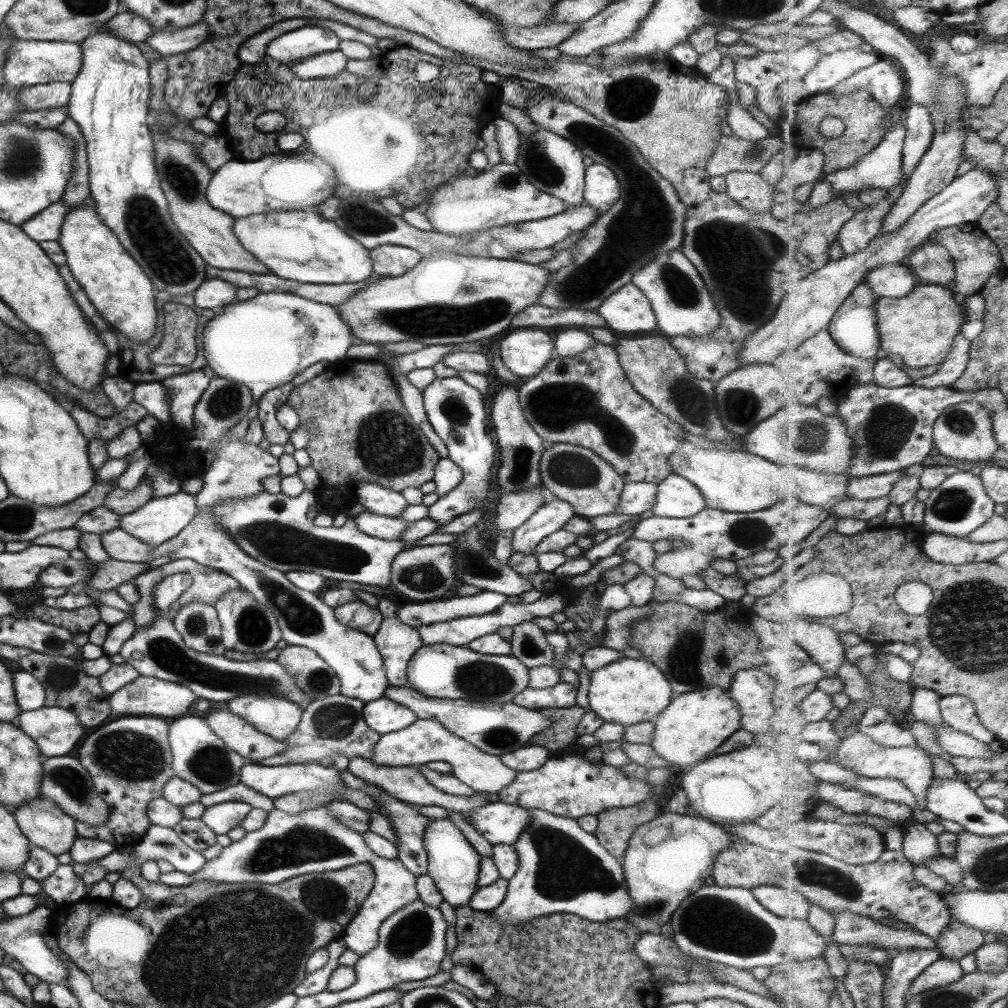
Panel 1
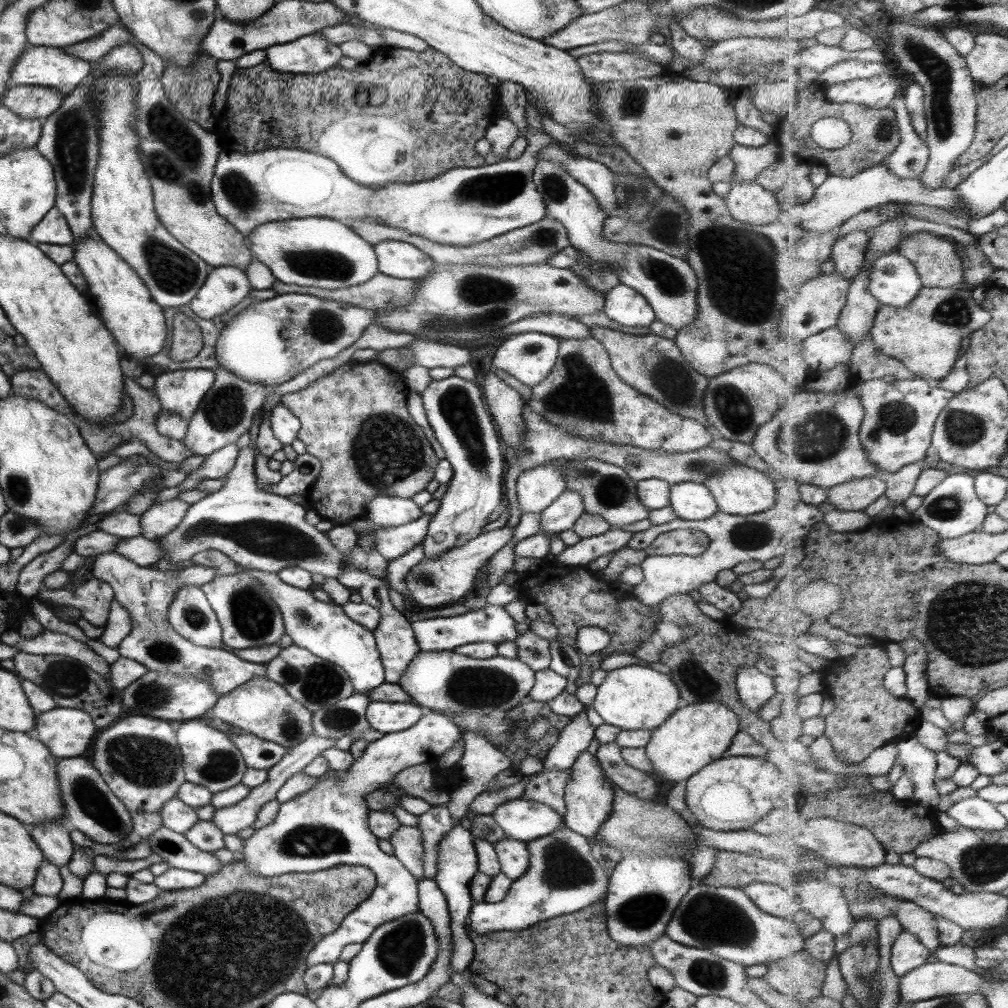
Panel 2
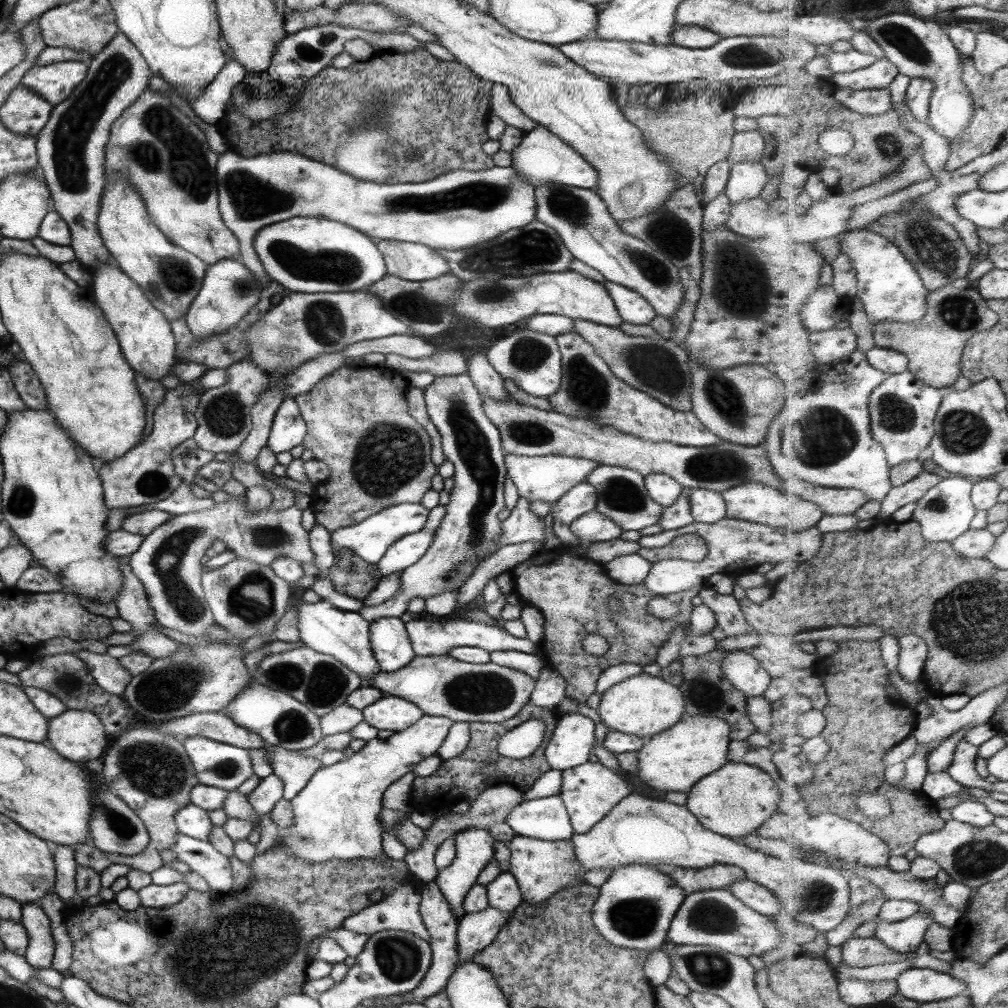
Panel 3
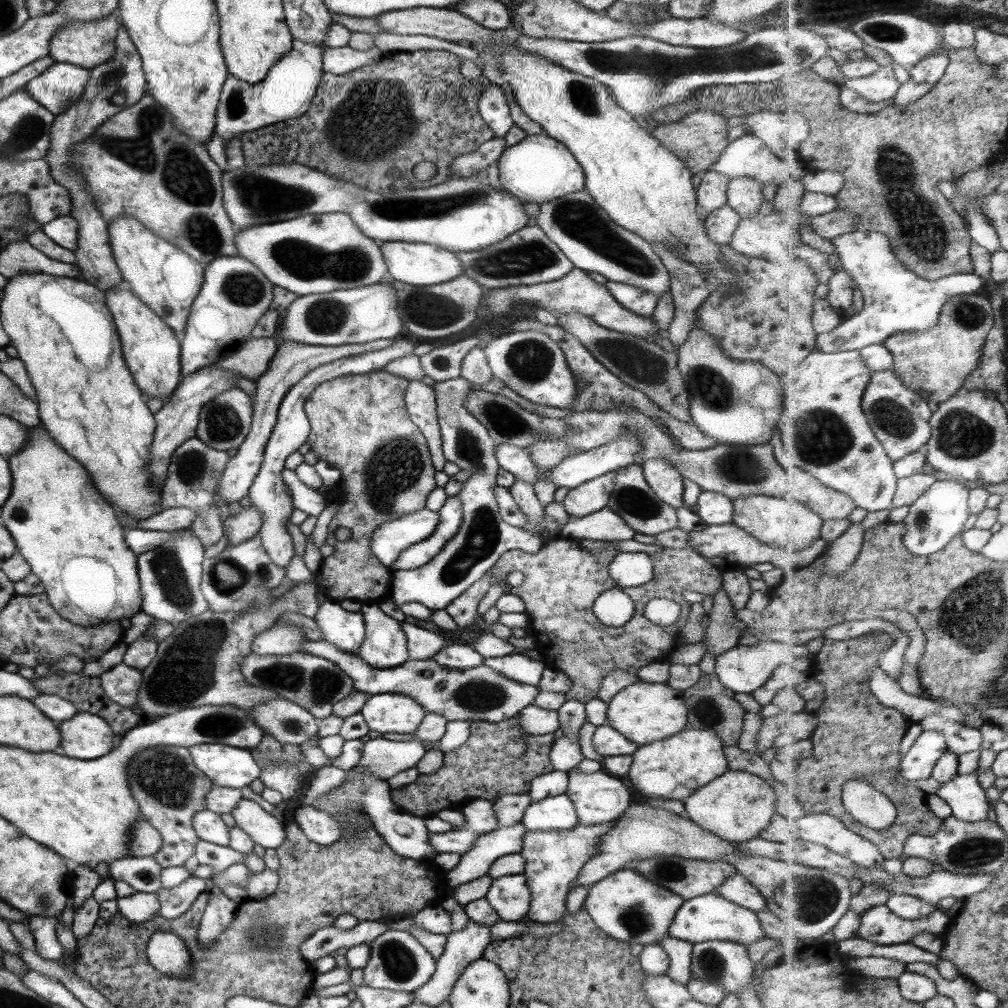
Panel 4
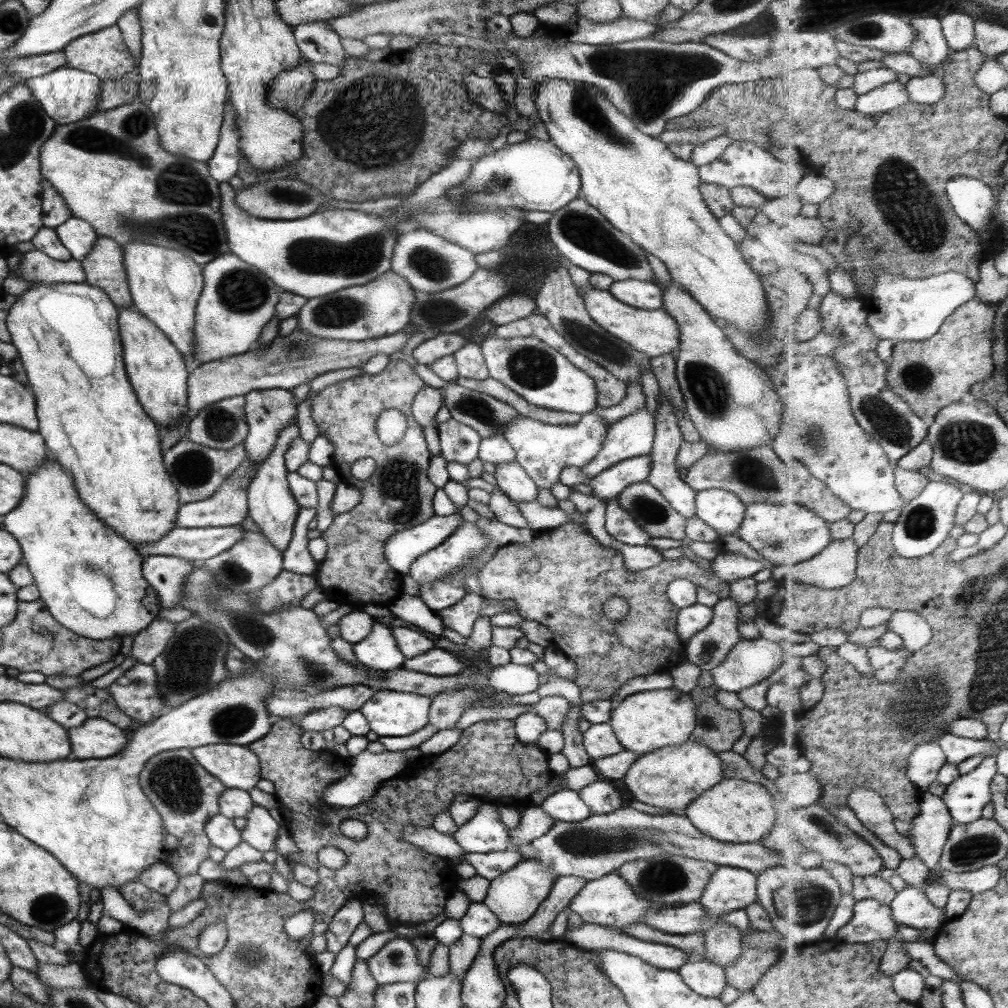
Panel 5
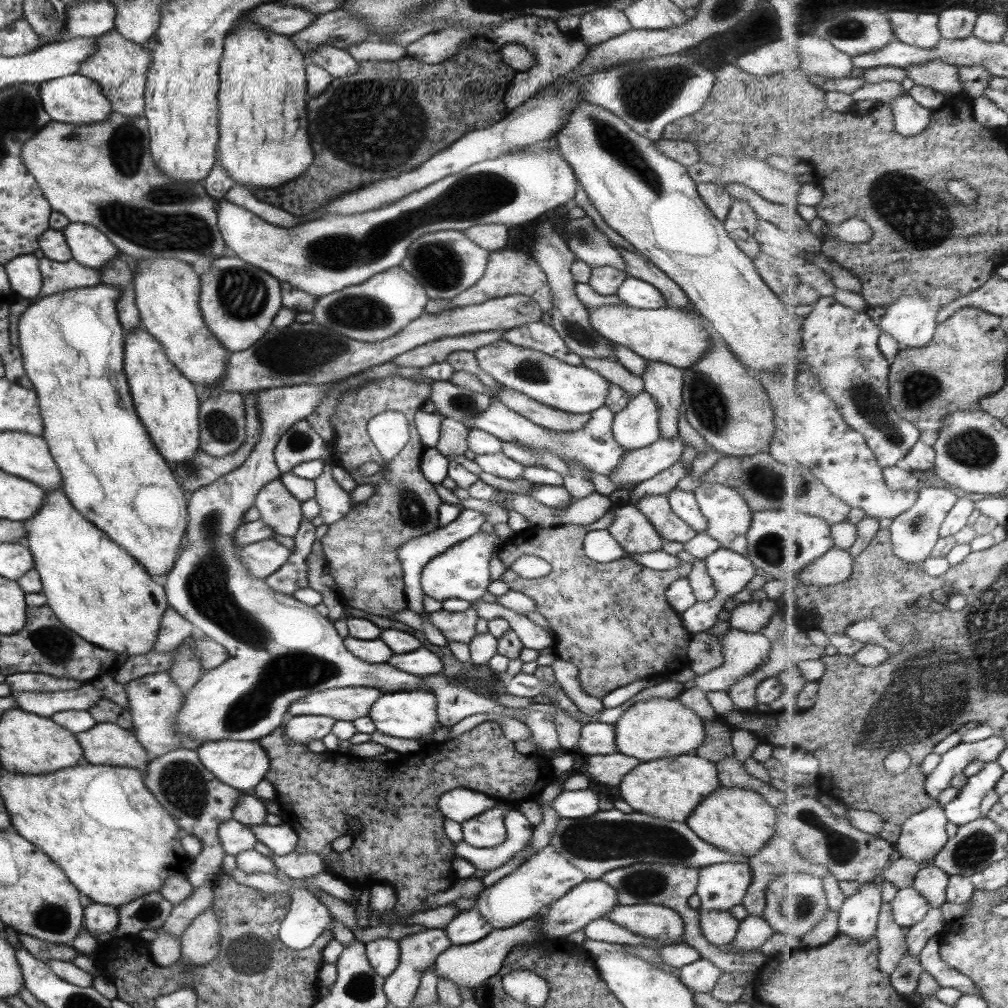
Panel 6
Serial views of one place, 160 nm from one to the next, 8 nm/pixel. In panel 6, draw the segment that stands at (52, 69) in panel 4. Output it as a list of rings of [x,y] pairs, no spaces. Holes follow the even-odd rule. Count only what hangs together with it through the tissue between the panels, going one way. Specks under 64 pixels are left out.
[[[80,74],[61,76],[38,85],[41,108],[49,115],[51,121],[65,124],[97,124],[109,118],[110,102],[101,92],[99,85]]]

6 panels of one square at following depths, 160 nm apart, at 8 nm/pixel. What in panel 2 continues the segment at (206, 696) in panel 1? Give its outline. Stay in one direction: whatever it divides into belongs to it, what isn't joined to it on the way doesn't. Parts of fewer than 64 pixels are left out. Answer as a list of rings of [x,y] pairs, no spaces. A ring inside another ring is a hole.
[[[115,551],[101,552],[97,556],[93,556],[93,558],[90,578],[102,580],[111,587],[115,602],[123,607],[123,610],[127,612],[131,621],[131,630],[117,645],[116,650],[119,653],[119,657],[137,662],[146,671],[167,671],[173,674],[173,676],[196,676],[199,680],[207,680],[211,684],[211,690],[219,697],[229,694],[233,688],[237,688],[239,684],[245,684],[251,678],[265,678],[267,680],[267,677],[265,677],[265,666],[240,660],[226,648],[203,648],[196,644],[191,644],[191,642],[179,636],[167,622],[167,609],[171,599],[174,597],[174,592],[181,585],[199,586],[211,582],[216,575],[216,572],[212,568],[192,565],[179,571],[174,569],[170,570],[170,572],[159,572],[151,567],[137,566]]]

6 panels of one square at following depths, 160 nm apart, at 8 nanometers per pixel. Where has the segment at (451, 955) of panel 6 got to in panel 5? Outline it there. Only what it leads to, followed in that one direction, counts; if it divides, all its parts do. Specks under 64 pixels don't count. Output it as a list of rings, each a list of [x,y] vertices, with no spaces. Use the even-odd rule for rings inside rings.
[[[559,875],[554,879],[551,890],[547,898],[543,900],[533,913],[531,918],[517,926],[519,937],[521,939],[533,939],[535,935],[547,931],[555,917],[564,911],[569,904],[569,901],[582,886],[587,882],[584,878],[571,875]]]

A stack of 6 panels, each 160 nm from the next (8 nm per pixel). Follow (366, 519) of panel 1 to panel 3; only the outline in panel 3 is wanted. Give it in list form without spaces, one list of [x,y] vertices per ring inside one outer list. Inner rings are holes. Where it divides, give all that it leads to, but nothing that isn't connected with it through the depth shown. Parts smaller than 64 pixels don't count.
[[[438,504],[428,511],[427,520],[419,532],[401,536],[399,540],[390,544],[376,564],[379,574],[381,576],[395,574],[415,564],[429,548],[436,528],[442,523],[445,513],[446,508]]]

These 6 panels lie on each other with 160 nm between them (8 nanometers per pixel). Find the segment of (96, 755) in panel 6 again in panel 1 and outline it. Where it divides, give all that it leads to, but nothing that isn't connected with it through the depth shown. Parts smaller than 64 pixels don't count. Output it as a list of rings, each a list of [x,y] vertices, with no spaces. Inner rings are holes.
[[[58,706],[41,707],[17,714],[15,726],[38,746],[42,757],[65,756],[89,730],[83,730],[77,716]]]

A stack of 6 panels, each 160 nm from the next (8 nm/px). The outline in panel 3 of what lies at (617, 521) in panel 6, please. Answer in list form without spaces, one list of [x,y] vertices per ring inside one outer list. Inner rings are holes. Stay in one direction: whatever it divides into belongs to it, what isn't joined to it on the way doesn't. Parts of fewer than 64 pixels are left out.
[[[595,509],[581,514],[572,520],[568,527],[580,540],[580,545],[583,546],[592,542],[615,540],[623,531],[608,516],[597,512]]]

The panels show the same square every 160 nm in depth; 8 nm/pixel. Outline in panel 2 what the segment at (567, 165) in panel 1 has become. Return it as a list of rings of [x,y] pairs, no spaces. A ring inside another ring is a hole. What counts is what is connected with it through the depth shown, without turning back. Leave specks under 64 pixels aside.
[[[537,160],[532,173],[532,182],[541,201],[545,203],[546,215],[557,220],[567,233],[569,245],[579,253],[585,253],[589,260],[598,260],[618,268],[616,274],[621,284],[638,292],[649,304],[654,318],[664,325],[675,328],[689,326],[697,316],[695,274],[685,260],[669,256],[652,247],[607,242],[601,231],[603,221],[608,218],[595,198],[571,175],[563,171],[558,162]]]

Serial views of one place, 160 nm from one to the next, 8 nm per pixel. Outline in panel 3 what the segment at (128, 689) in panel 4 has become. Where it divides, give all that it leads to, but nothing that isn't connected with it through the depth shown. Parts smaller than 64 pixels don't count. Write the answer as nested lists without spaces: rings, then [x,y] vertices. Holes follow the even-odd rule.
[[[85,650],[75,653],[75,656],[86,665],[97,687],[107,695],[123,696],[132,677],[127,670],[123,670],[117,659],[105,652],[97,654]]]

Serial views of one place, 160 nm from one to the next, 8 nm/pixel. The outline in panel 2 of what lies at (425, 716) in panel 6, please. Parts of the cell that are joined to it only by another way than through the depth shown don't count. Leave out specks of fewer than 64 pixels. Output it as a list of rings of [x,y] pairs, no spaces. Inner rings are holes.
[[[372,701],[366,706],[364,716],[369,728],[387,735],[410,728],[422,715],[422,708],[412,702]]]

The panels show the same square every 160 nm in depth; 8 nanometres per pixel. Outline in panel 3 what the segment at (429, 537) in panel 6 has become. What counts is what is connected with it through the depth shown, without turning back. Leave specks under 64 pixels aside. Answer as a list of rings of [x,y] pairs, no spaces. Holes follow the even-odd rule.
[[[409,502],[396,504],[364,518],[359,521],[359,524],[334,530],[330,533],[330,545],[332,550],[348,548],[365,562],[377,564],[390,544],[399,540],[401,536],[419,532],[419,529],[423,528],[427,517],[428,510],[420,504],[411,504]]]

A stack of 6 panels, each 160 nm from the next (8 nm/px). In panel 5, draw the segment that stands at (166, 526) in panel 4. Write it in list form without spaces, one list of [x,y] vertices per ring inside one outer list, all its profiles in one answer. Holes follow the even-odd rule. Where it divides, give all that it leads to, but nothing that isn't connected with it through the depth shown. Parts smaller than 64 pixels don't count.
[[[245,456],[243,462],[228,476],[228,479],[209,497],[195,502],[186,502],[178,508],[175,527],[205,528],[210,526],[224,527],[240,525],[247,516],[246,488],[251,480],[252,462]]]

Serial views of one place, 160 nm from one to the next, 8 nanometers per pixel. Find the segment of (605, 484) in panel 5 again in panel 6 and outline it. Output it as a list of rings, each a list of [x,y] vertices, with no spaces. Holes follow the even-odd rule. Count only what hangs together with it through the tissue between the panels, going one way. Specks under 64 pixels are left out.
[[[677,436],[669,440],[659,438],[649,446],[627,451],[611,471],[609,480],[616,484],[616,488],[625,488],[624,484],[633,487],[677,463],[683,448],[682,440]]]

